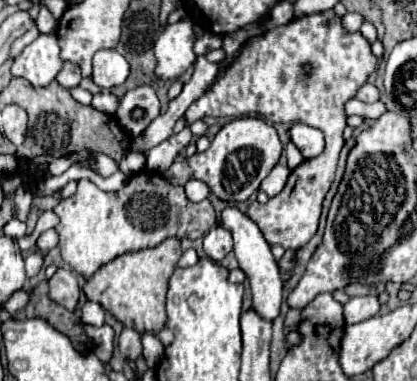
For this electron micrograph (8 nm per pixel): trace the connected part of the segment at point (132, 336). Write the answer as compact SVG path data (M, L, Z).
M124 328L118 338L118 348L124 360L136 362L136 358L142 354L142 340L140 334L134 328Z

